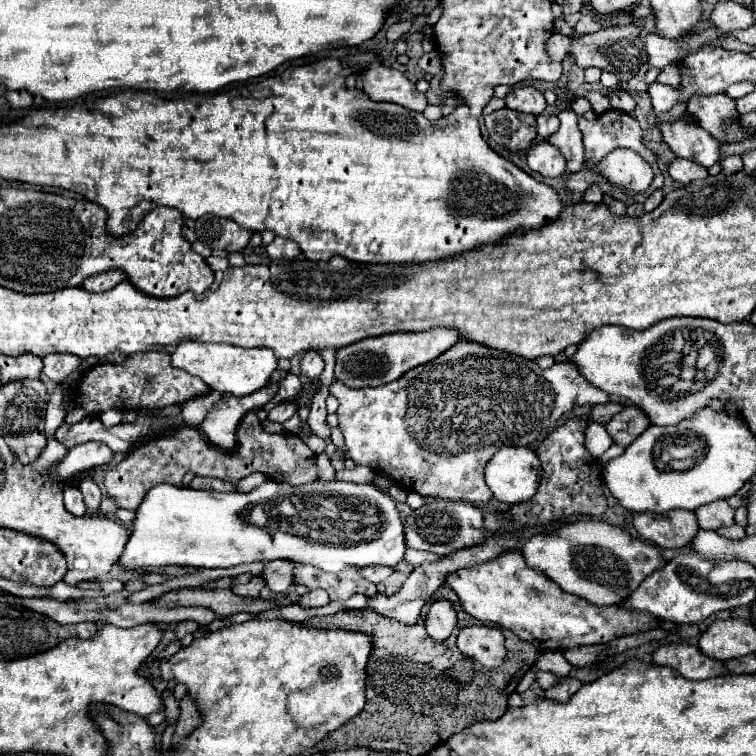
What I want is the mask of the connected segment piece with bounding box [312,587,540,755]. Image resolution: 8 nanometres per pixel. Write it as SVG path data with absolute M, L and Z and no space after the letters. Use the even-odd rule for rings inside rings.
M442 589L442 593L446 593L448 601L456 603L456 611L458 611L458 625L452 631L452 635L442 641L436 643L434 639L428 637L426 629L424 629L424 615L426 611L422 611L422 617L418 619L416 625L406 627L398 621L392 621L372 609L352 609L352 611L342 611L342 627L352 629L352 631L360 631L370 635L372 639L372 653L366 665L366 705L364 709L352 717L348 723L344 723L342 727L338 727L336 731L332 731L326 739L322 739L312 751L314 753L324 753L324 751L334 751L334 749L352 749L352 747L370 747L376 751L404 751L410 755L426 755L430 749L434 749L436 745L446 743L454 733L464 731L466 727L470 727L476 721L484 721L484 719L498 719L500 715L506 713L508 709L508 695L516 691L518 681L524 677L524 673L528 669L534 667L534 663L540 657L540 651L528 643L522 641L516 633L512 631L504 631L506 637L506 659L500 667L488 669L476 661L472 661L470 657L466 657L458 647L456 647L456 635L460 631L460 627L472 625L474 619L468 617L458 601L456 595L450 593L450 589Z

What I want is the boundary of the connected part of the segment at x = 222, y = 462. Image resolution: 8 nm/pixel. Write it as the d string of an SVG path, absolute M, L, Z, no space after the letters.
M254 411L246 413L246 417L240 421L236 429L236 435L236 453L228 453L224 449L216 449L214 445L210 445L198 427L182 427L174 435L144 441L138 449L134 449L128 457L124 457L114 469L106 473L105 489L120 509L136 509L148 489L152 489L158 483L178 487L186 471L192 471L200 477L216 477L230 483L238 483L240 479L256 471L266 473L274 481L286 481L290 485L304 485L318 477L314 451L294 433L266 433Z

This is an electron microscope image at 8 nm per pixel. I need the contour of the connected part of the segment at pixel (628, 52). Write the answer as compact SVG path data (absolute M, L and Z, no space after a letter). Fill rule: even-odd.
M620 25L620 27L610 27L610 29L602 29L598 33L588 33L582 37L566 37L562 33L552 33L552 37L546 41L546 53L550 57L550 61L554 63L562 63L562 59L566 55L572 55L576 59L576 65L582 69L588 67L598 67L602 71L612 71L622 83L626 83L628 79L632 79L640 65L642 65L642 55L644 49L638 41L638 25Z

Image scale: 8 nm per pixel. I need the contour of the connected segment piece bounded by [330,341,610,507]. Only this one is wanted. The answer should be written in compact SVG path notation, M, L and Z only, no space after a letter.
M460 341L456 345L452 345L446 353L438 355L434 361L428 361L416 369L410 369L408 373L404 373L400 379L390 381L386 385L380 387L364 387L364 389L350 389L340 385L338 381L334 381L330 385L330 393L338 399L340 407L338 407L338 427L344 435L344 443L346 443L346 455L358 463L358 465L366 465L372 467L376 473L384 471L392 481L402 483L408 491L416 491L422 497L430 497L430 499L448 499L448 501L464 501L464 503L472 503L476 507L486 505L492 499L492 491L488 489L488 485L484 483L484 467L488 463L488 459L492 459L492 455L496 451L500 451L502 447L534 447L536 445L536 437L540 437L542 433L546 433L546 427L556 423L564 413L572 411L576 405L596 405L596 403L608 403L610 395L594 385L588 383L588 379L580 373L580 369L576 367L576 363L572 361L558 361L554 363L550 369L540 369L534 361L528 361L524 357L516 357L510 353L496 353L496 349L488 349L482 345L472 345L466 341Z

